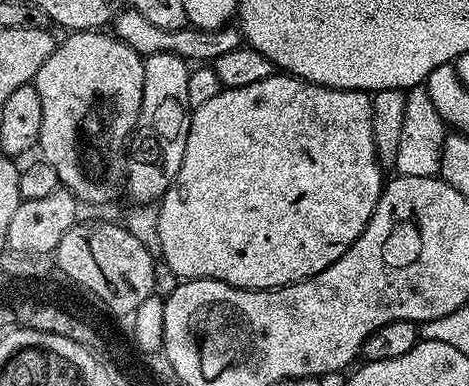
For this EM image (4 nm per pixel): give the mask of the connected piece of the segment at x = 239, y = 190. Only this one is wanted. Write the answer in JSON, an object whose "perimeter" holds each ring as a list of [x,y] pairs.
{"perimeter":[[[275,72],[260,84],[248,84],[248,88],[222,88],[216,96],[205,100],[192,110],[190,131],[184,148],[184,160],[176,180],[162,195],[158,207],[160,258],[175,274],[175,279],[211,278],[220,280],[237,290],[276,290],[280,286],[291,286],[293,282],[303,282],[306,278],[324,272],[350,245],[364,232],[372,212],[382,195],[384,185],[383,167],[378,164],[376,144],[372,134],[371,95],[365,90],[337,90],[327,86],[317,86],[285,72]]]}

